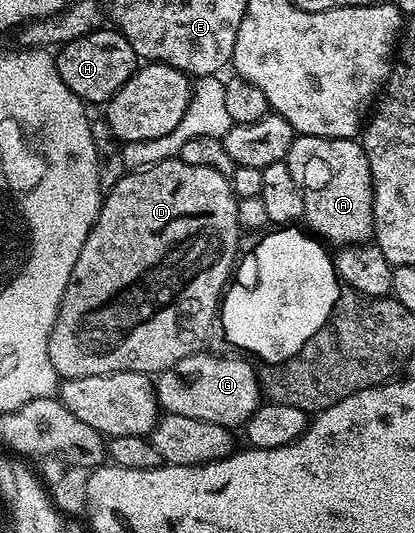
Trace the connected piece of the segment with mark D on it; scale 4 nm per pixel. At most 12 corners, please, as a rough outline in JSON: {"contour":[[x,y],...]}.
{"contour":[[227,176],[105,192],[48,341],[59,380],[157,376],[240,246]]}

